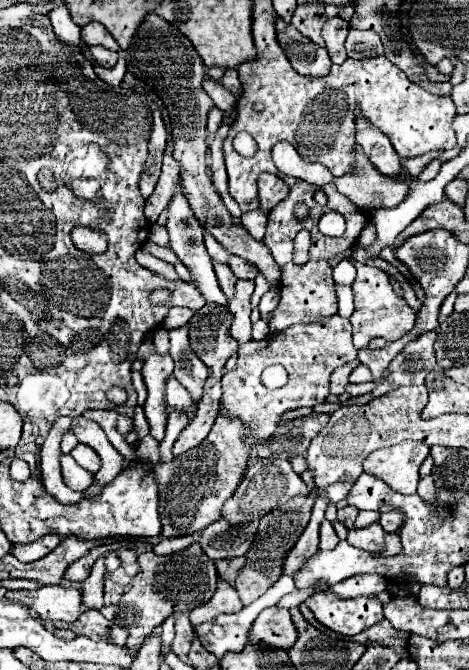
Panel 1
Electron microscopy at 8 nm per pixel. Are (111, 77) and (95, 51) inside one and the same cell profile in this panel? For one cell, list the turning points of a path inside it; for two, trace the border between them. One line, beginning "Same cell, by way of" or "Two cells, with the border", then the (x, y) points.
Two cells, with the border (91, 59), (94, 59), (100, 66), (103, 66), (104, 68), (115, 69), (116, 64), (119, 60), (120, 53)

